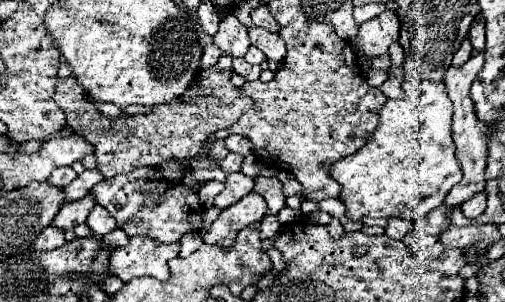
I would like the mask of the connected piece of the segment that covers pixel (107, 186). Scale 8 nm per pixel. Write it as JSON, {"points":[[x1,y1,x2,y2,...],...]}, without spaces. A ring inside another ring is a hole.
{"points":[[205,150,205,154,187,160,171,158,159,166,135,168,129,174,103,180,93,186,91,194,97,204,107,208,115,217,117,227,125,230,127,236,147,234,163,244,173,244,189,232,203,230,205,208,199,202,199,190,211,180,225,180,225,174]]}

